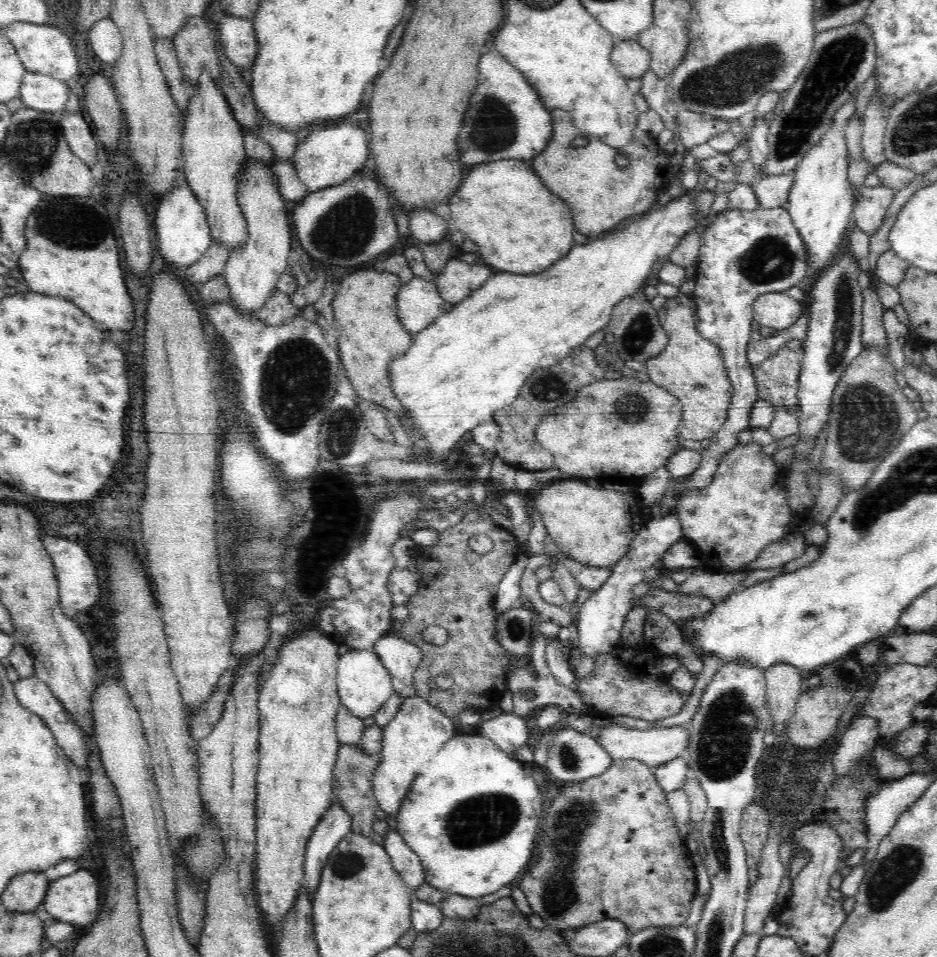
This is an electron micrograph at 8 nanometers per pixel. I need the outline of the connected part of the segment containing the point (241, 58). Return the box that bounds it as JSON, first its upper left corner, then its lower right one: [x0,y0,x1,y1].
[218,15,258,70]

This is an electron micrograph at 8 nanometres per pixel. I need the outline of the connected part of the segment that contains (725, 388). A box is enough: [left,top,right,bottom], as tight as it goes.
[645,292,734,440]

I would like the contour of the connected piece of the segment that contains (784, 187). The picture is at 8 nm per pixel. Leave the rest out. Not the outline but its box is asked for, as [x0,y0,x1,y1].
[751,176,793,209]

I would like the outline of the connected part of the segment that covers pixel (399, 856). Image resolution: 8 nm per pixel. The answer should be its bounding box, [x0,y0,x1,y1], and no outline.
[383,830,425,892]

